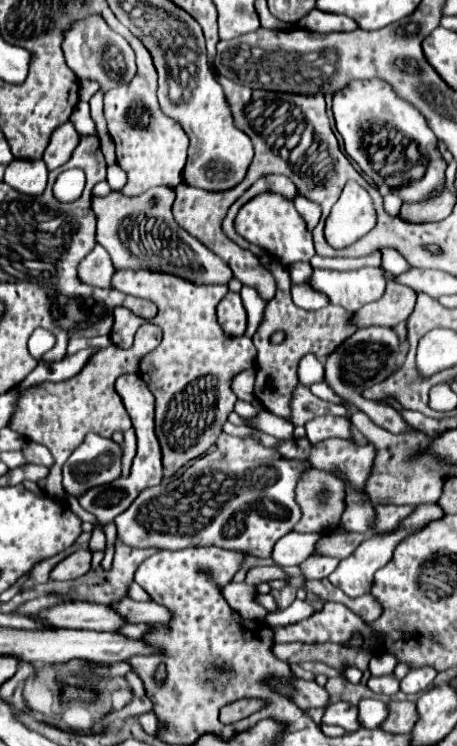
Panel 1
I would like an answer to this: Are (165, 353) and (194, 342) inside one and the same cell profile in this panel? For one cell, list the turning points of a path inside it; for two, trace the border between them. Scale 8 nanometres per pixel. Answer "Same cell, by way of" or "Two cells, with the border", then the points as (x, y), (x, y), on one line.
Same cell, by way of (191, 352)

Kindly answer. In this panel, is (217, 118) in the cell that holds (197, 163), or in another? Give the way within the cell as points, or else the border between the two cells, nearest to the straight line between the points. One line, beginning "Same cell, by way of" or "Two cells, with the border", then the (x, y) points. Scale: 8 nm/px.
Same cell, by way of (210, 142)

